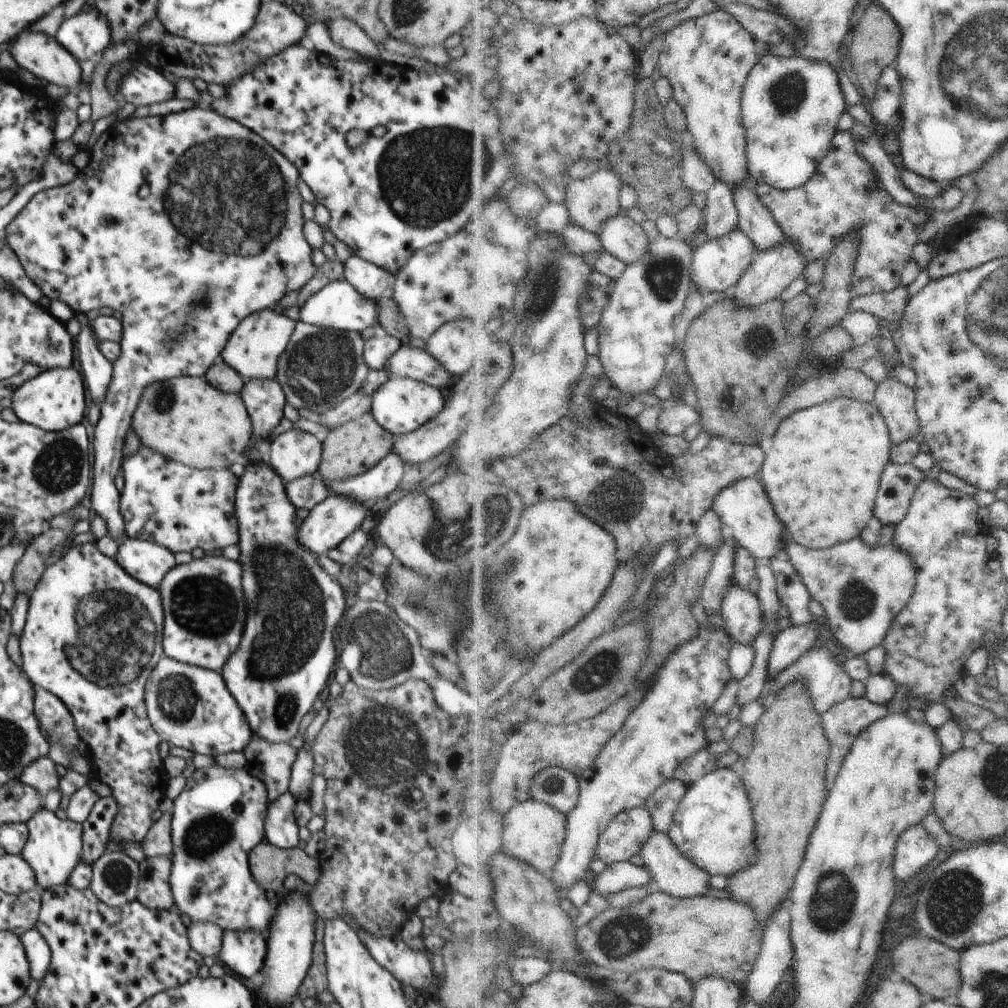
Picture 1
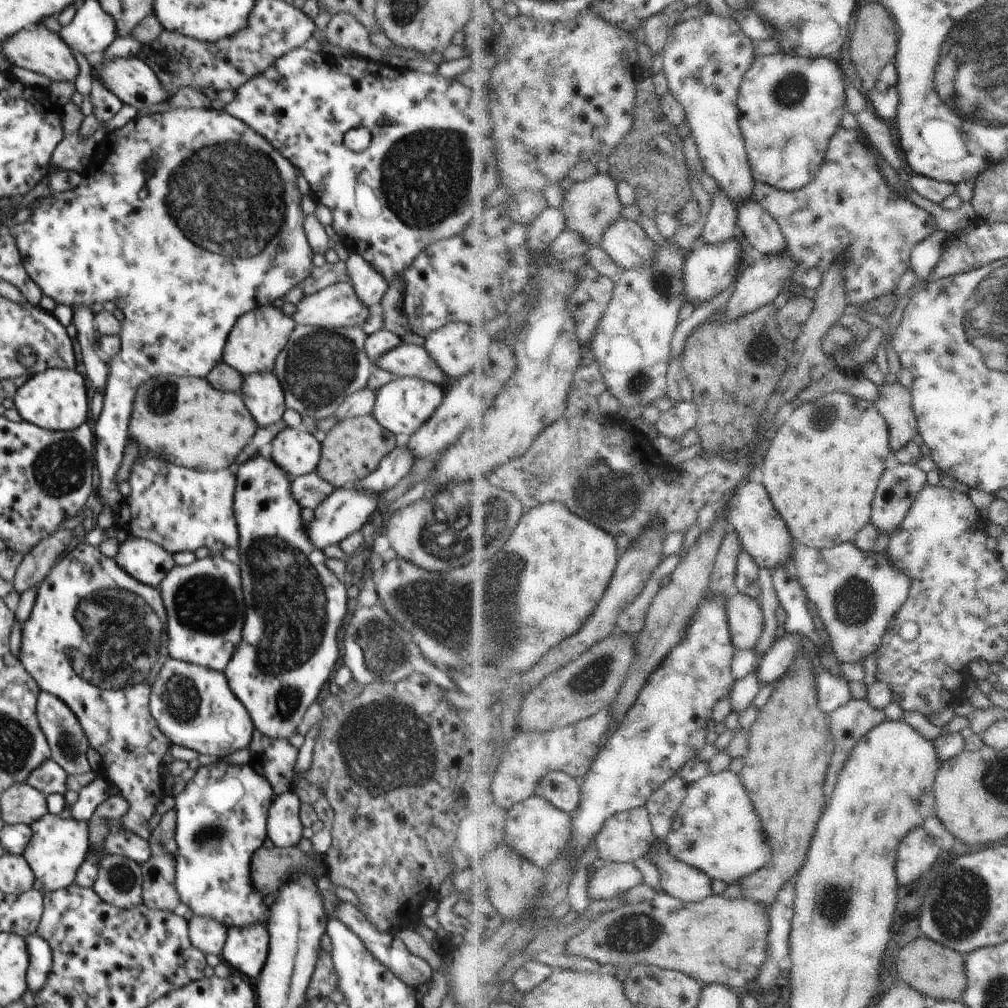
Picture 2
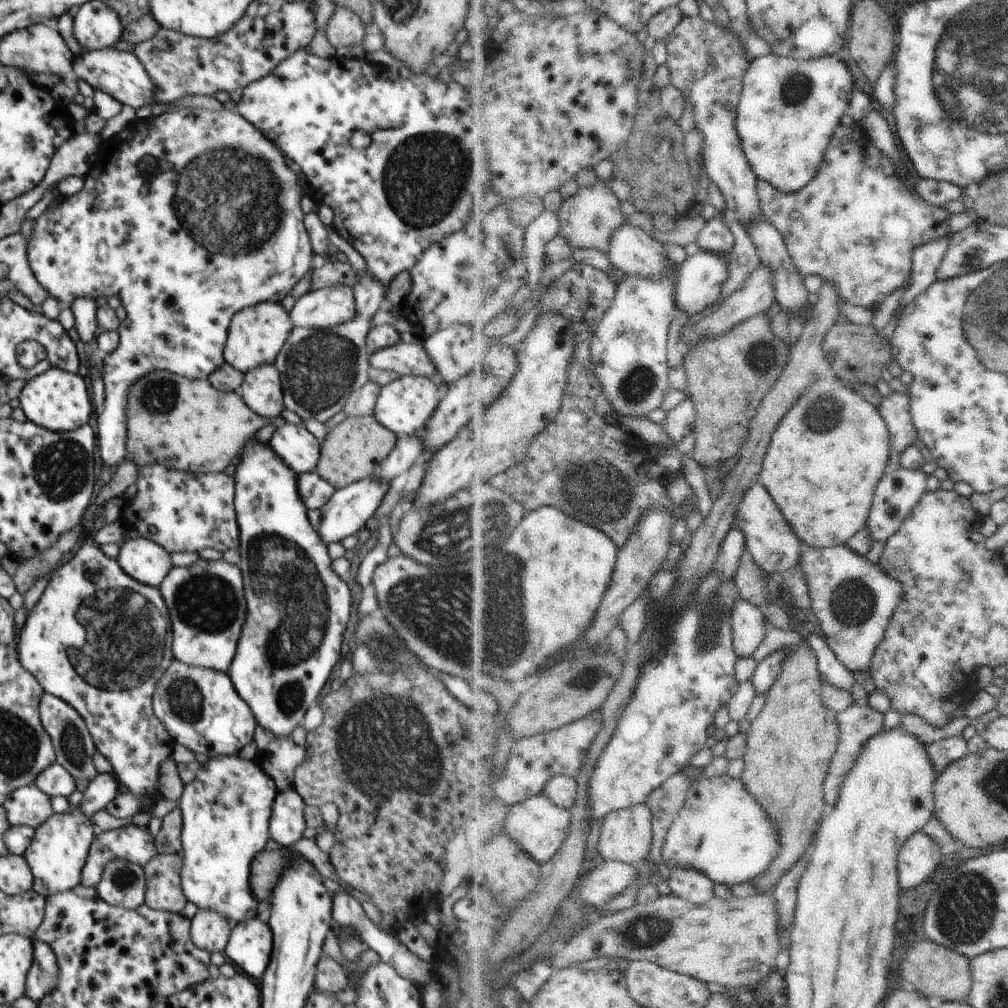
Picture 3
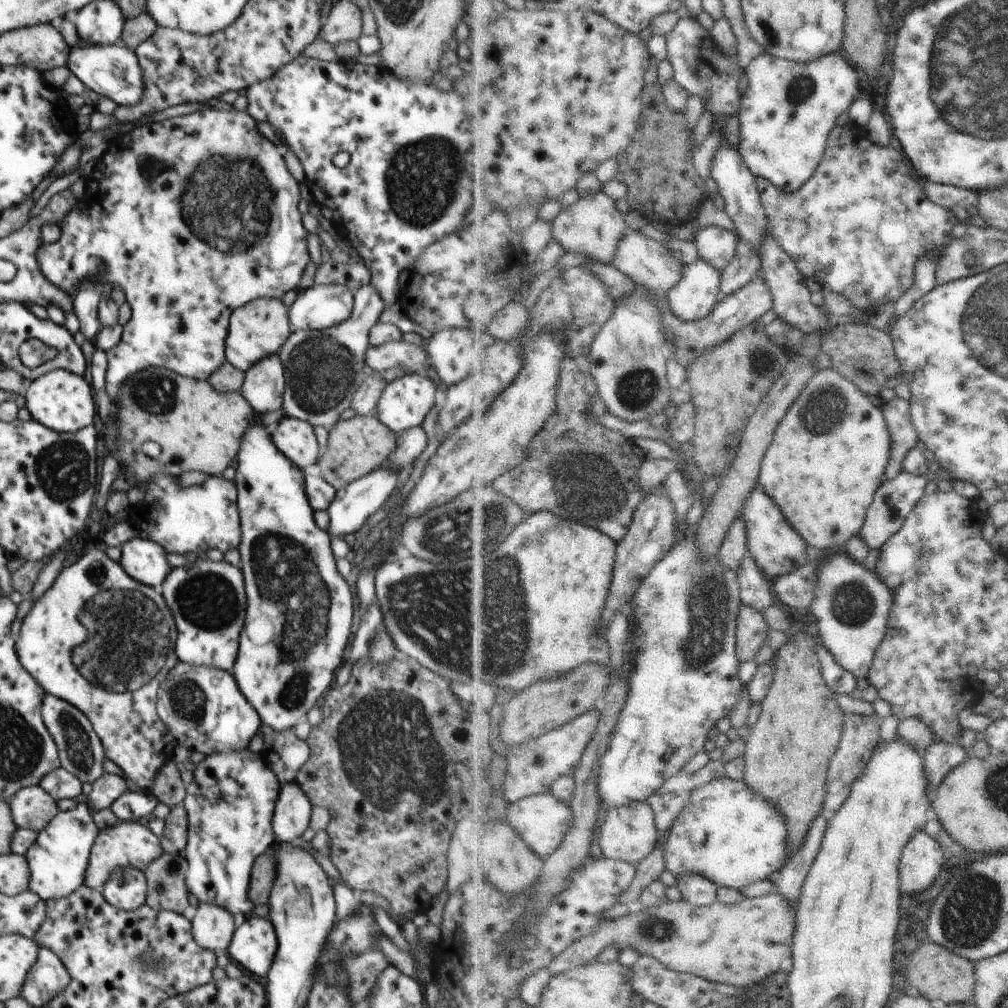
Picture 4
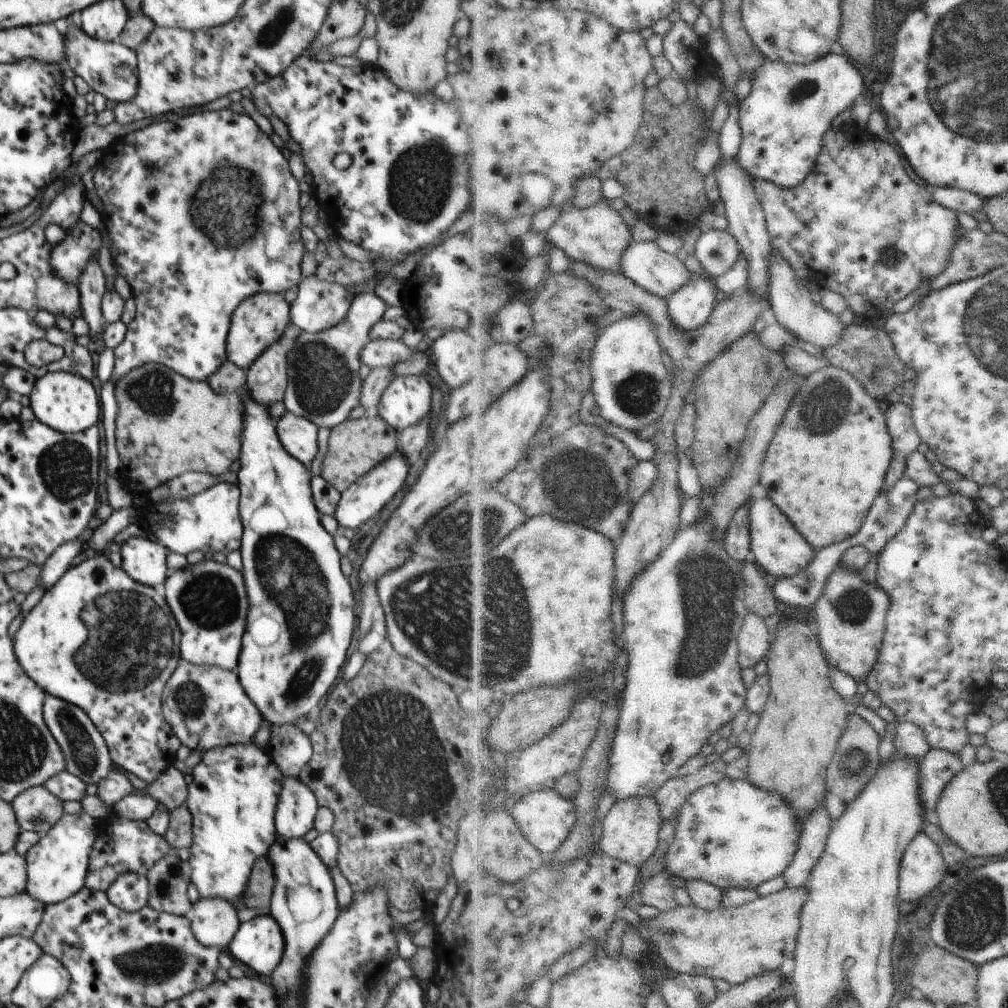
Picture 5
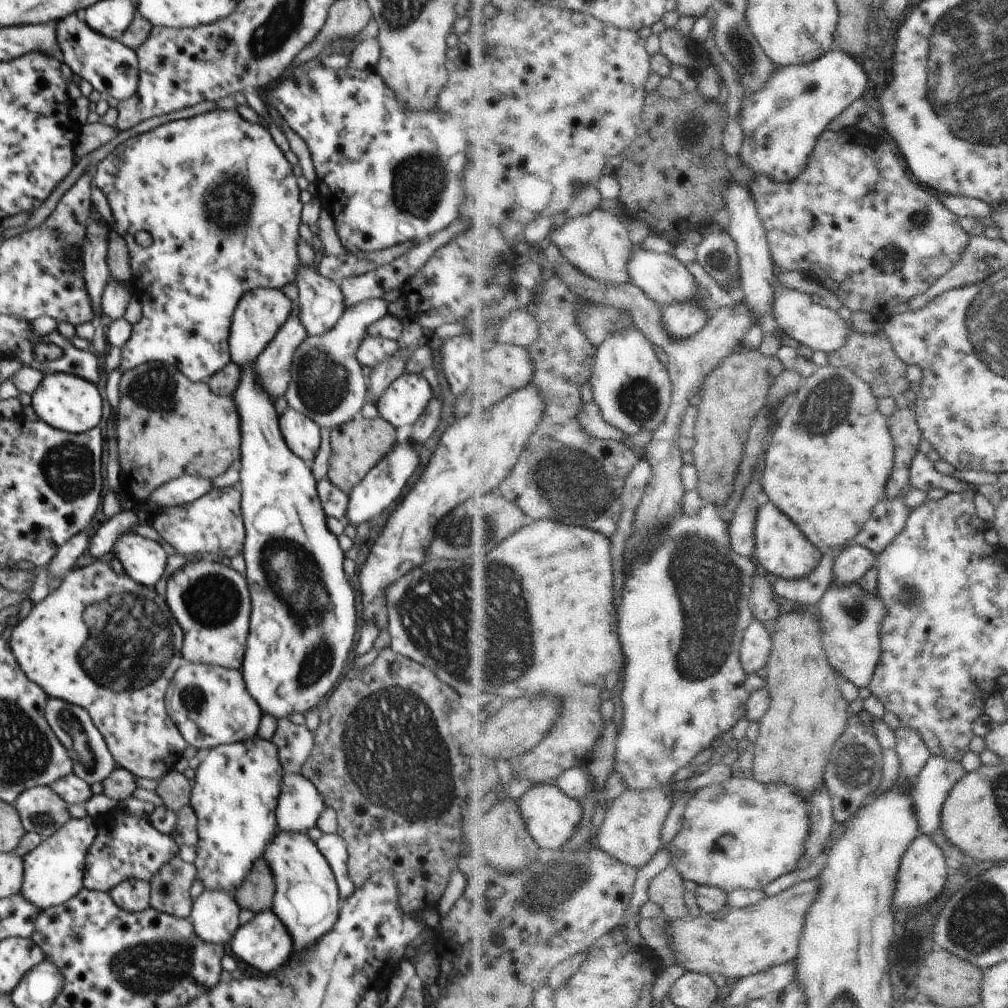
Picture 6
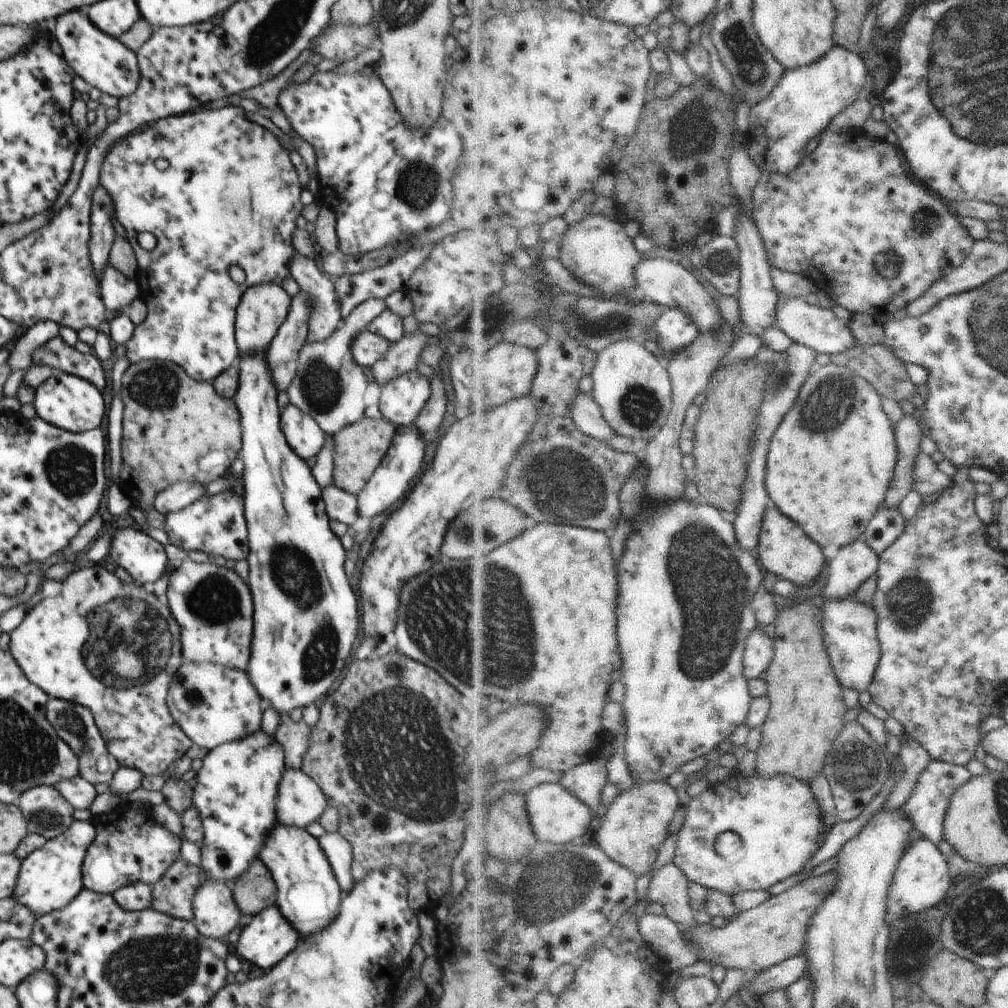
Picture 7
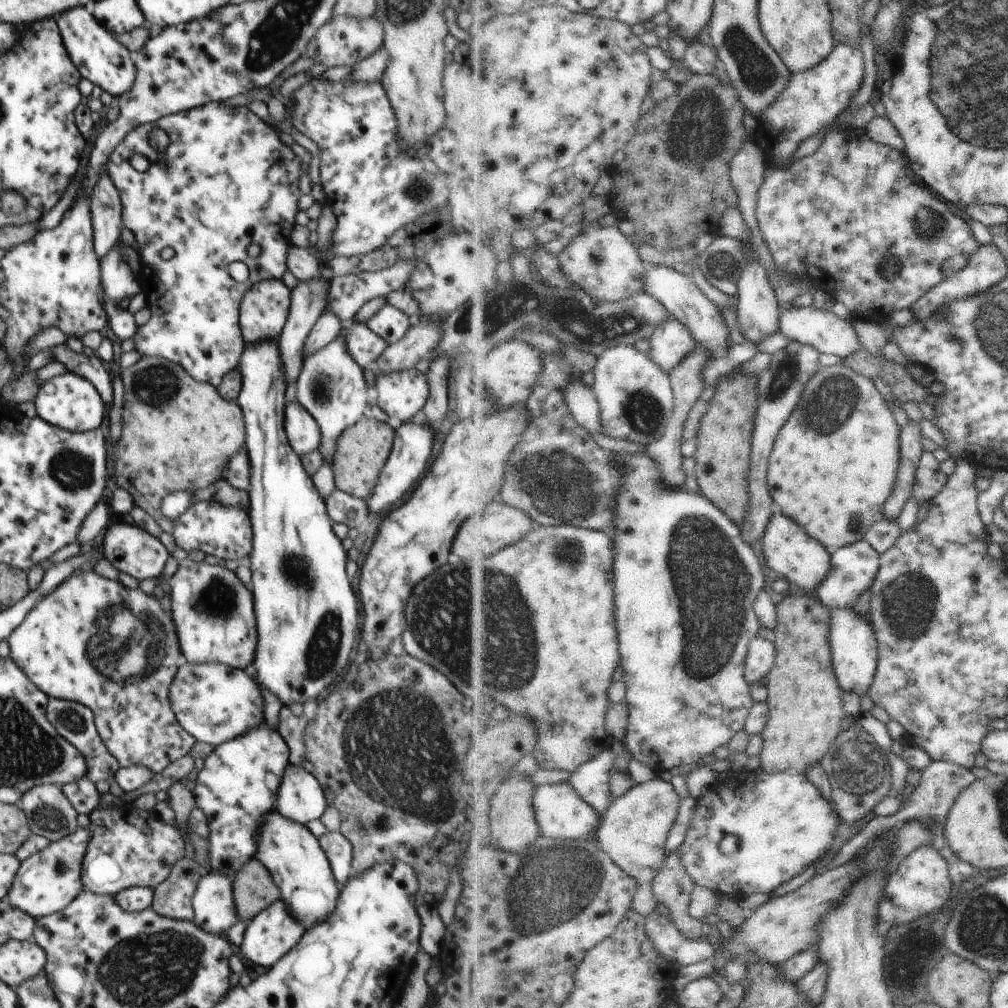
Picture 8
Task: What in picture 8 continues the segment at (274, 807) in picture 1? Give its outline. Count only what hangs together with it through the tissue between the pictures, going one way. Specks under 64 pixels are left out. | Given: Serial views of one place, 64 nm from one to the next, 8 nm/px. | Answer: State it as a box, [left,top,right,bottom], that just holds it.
[275,764,327,826]

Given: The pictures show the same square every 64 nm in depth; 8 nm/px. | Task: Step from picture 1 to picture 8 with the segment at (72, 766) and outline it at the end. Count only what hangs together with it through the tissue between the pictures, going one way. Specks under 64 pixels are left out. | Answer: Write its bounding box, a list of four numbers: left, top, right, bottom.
[46,698,119,783]

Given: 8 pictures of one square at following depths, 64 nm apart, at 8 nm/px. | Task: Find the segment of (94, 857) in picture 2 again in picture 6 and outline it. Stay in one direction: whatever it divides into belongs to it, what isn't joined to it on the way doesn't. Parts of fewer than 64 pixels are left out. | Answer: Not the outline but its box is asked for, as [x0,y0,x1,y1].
[84,808,179,893]

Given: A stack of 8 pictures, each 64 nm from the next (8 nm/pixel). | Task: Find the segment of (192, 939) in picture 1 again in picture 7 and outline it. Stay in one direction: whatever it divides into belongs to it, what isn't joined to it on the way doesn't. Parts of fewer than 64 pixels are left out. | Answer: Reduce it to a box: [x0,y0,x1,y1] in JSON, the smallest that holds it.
[192,879,241,939]

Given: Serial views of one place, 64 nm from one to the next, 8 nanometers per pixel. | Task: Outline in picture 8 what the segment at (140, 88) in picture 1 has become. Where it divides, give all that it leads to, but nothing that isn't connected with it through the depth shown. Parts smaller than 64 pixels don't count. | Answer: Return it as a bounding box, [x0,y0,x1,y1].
[58,6,137,98]

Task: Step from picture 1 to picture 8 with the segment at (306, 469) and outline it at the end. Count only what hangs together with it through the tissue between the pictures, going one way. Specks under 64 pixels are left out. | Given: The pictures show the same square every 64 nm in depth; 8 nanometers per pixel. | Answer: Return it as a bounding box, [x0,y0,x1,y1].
[284,402,322,456]

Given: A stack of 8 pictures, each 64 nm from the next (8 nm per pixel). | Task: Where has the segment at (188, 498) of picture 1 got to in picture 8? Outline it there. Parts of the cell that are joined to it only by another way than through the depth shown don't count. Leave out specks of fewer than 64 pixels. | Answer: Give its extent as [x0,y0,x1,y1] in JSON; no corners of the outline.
[172,499,252,562]

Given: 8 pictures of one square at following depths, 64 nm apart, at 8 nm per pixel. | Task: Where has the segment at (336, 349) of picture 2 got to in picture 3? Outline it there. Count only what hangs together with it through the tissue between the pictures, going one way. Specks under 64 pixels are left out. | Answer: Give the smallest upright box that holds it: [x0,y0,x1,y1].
[274,230,386,425]

